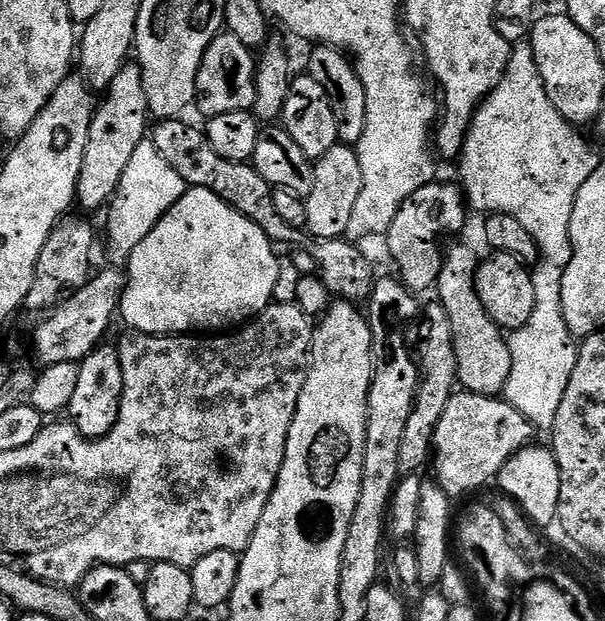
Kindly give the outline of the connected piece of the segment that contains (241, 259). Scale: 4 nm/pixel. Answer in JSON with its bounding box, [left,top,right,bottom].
[120,187,280,336]

